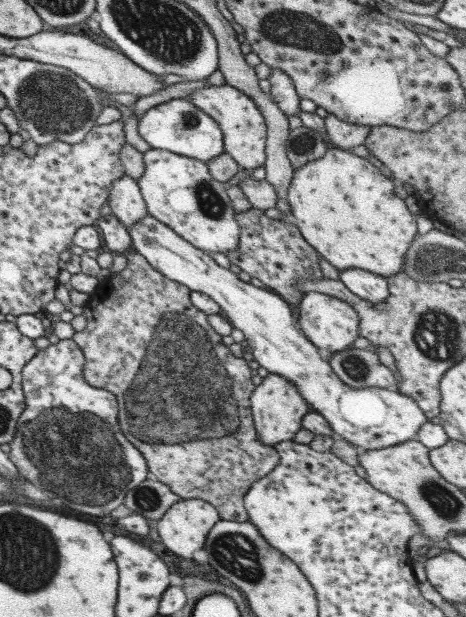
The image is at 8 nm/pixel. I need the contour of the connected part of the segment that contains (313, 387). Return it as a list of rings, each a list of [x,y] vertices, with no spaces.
[[[147,213],[141,220],[135,221],[133,226],[126,228],[134,252],[139,253],[155,270],[165,278],[186,286],[190,291],[207,295],[215,301],[220,313],[233,328],[240,330],[247,341],[248,351],[254,360],[269,373],[278,374],[296,386],[301,397],[311,410],[320,414],[328,425],[334,438],[340,438],[355,446],[358,450],[377,450],[388,446],[399,445],[414,439],[419,427],[427,420],[416,402],[407,395],[399,394],[397,389],[385,388],[351,388],[343,384],[331,370],[330,364],[321,359],[322,353],[313,346],[307,337],[295,328],[293,314],[287,303],[278,294],[266,288],[258,288],[251,283],[245,283],[229,269],[221,268],[209,254],[195,248],[190,242],[175,235],[173,230],[161,224],[156,218]]]

